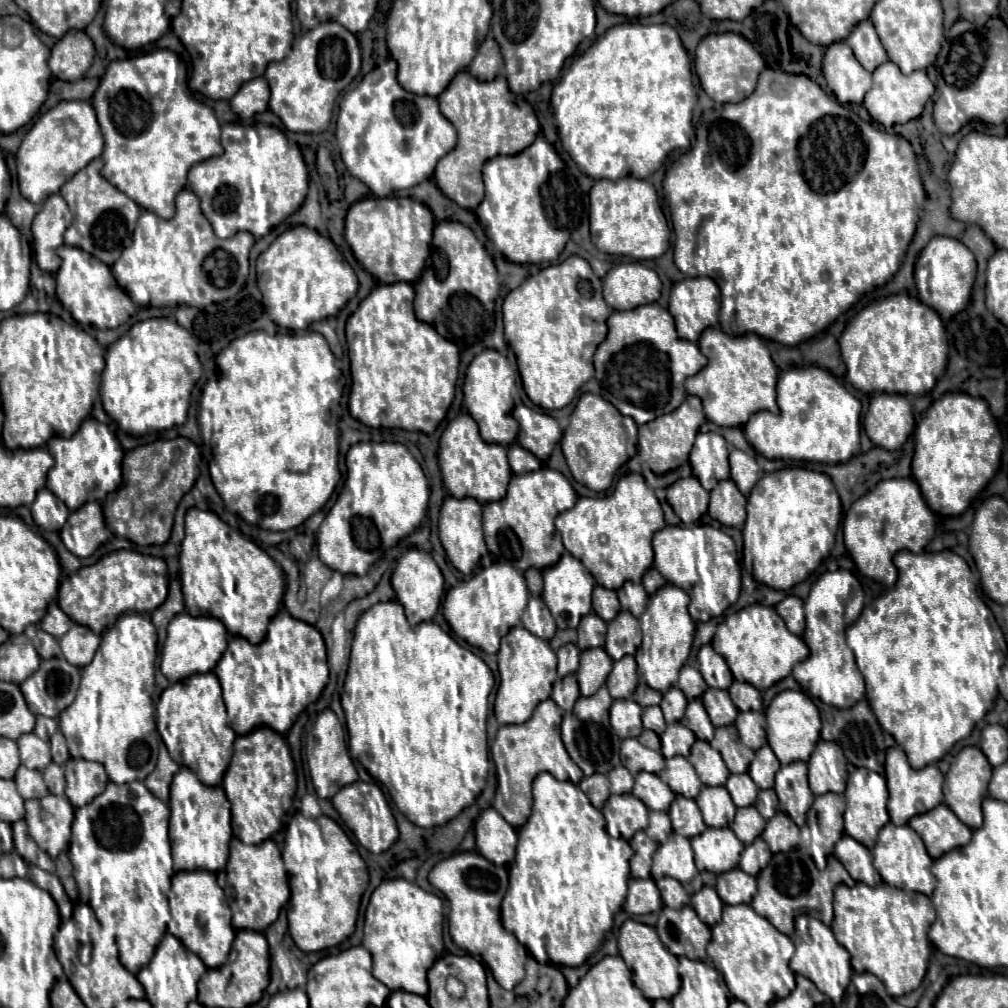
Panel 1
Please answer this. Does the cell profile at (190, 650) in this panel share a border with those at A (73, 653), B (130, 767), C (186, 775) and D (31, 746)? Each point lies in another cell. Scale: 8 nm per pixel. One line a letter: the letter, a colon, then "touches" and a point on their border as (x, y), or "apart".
A: apart
B: touches (157, 662)
C: apart
D: apart

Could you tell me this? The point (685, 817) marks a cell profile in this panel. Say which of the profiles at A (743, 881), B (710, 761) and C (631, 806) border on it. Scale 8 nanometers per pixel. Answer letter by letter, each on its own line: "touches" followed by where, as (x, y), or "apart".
A: apart
B: apart
C: apart

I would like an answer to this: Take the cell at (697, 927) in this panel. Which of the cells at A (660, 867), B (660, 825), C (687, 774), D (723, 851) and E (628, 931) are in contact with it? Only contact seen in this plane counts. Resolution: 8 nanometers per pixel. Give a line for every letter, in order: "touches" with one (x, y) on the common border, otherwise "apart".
A: apart
B: apart
C: apart
D: apart
E: touches (663, 943)

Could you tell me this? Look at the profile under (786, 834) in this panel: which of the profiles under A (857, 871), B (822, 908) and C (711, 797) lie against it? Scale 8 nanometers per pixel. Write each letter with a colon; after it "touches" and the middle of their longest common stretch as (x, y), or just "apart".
A: apart
B: touches (784, 851)
C: apart

